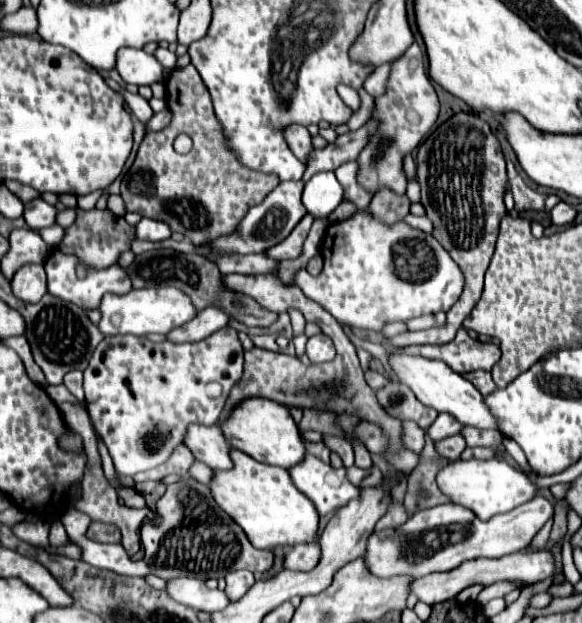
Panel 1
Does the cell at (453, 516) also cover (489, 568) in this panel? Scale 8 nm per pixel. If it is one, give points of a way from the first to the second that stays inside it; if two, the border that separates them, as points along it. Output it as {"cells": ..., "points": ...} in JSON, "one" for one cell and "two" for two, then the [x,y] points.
{"cells":"two","points":[[428,575],[435,574],[436,572],[452,571],[455,567],[459,567],[461,563],[466,563],[473,559],[499,558],[527,550]]}

